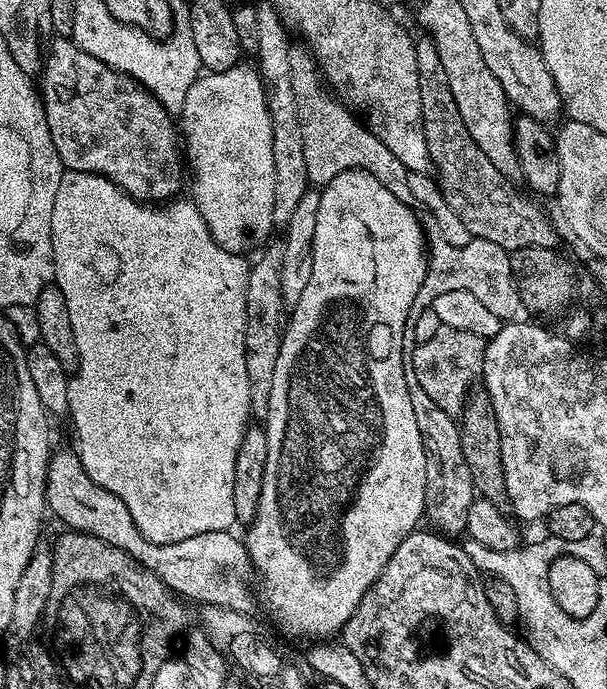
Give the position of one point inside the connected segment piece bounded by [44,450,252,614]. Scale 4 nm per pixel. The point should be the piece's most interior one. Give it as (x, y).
(212, 568)

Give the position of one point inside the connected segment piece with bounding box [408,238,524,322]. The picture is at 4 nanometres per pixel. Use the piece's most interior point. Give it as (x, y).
(480, 268)

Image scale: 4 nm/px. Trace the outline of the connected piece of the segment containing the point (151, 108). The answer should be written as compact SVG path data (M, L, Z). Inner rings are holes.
M57 35L48 46L44 70L38 76L38 92L54 150L58 150L58 158L67 171L104 176L135 200L168 202L181 195L180 187L186 184L186 160L182 155L177 125L144 85L106 66L106 62L98 62L98 58L86 54L86 50L78 47L67 35Z

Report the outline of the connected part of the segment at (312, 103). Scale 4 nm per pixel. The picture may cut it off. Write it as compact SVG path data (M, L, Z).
M294 44L291 45L288 59L296 110L302 128L303 155L309 185L321 188L348 169L362 169L378 178L382 186L395 196L410 197L408 168L378 139L375 131L365 123L360 124L353 117L355 115L329 92L316 57L305 45Z

